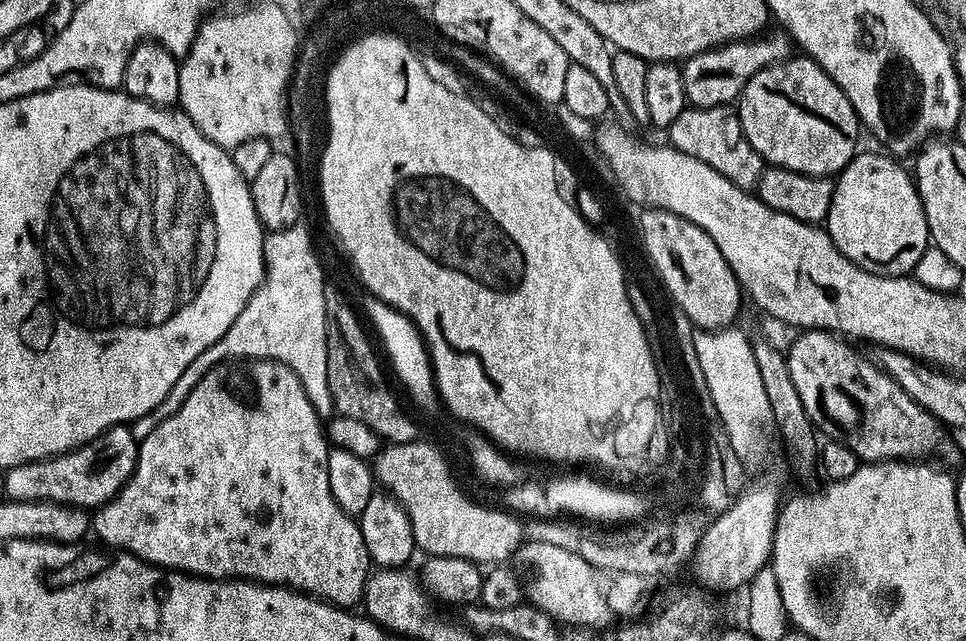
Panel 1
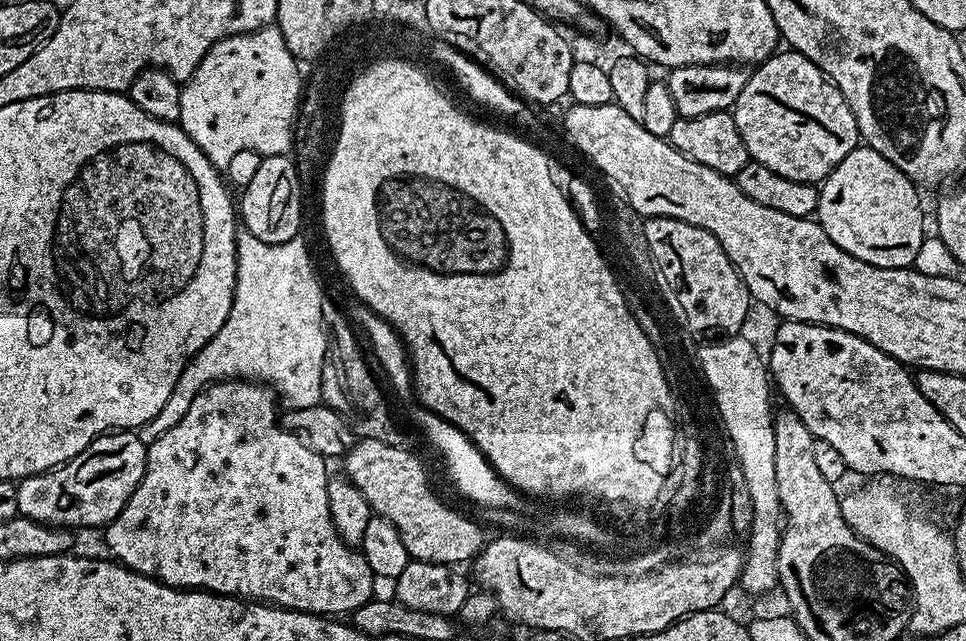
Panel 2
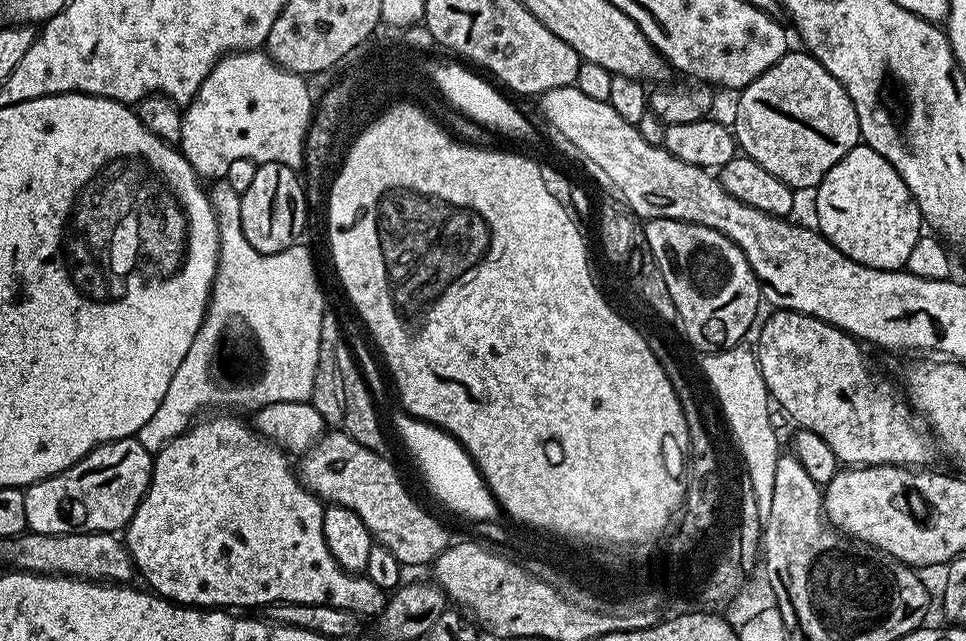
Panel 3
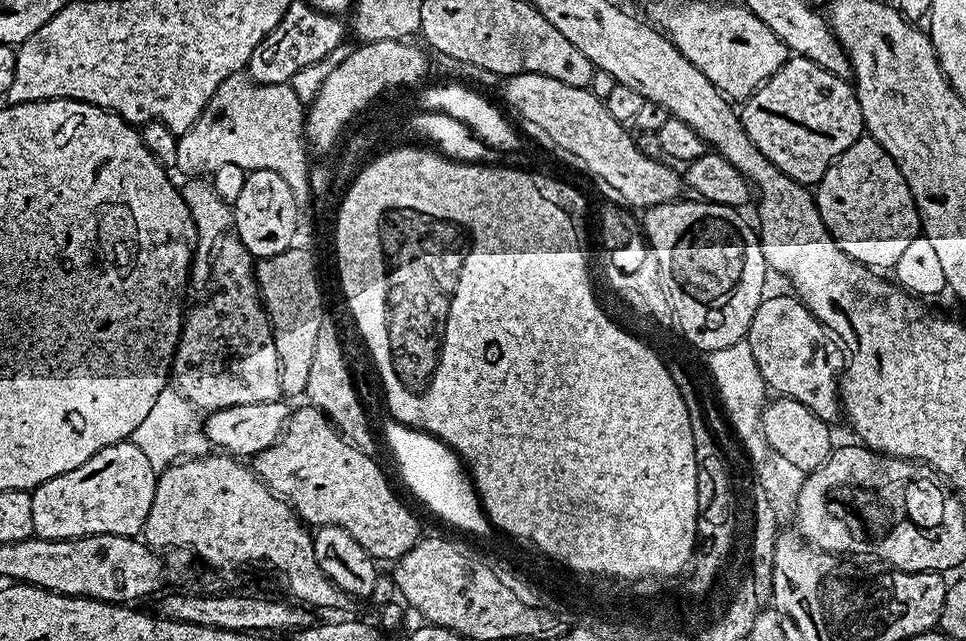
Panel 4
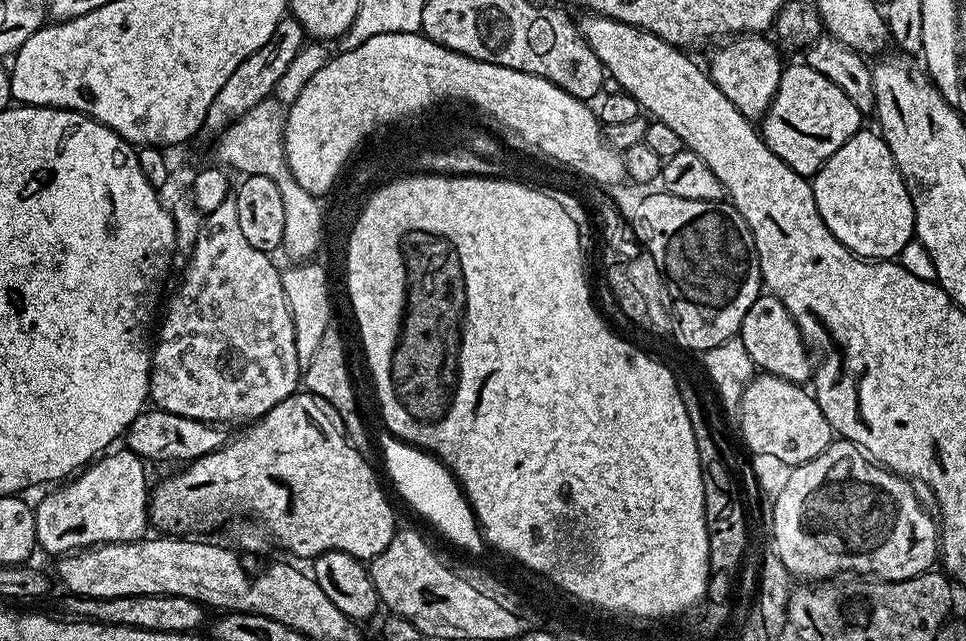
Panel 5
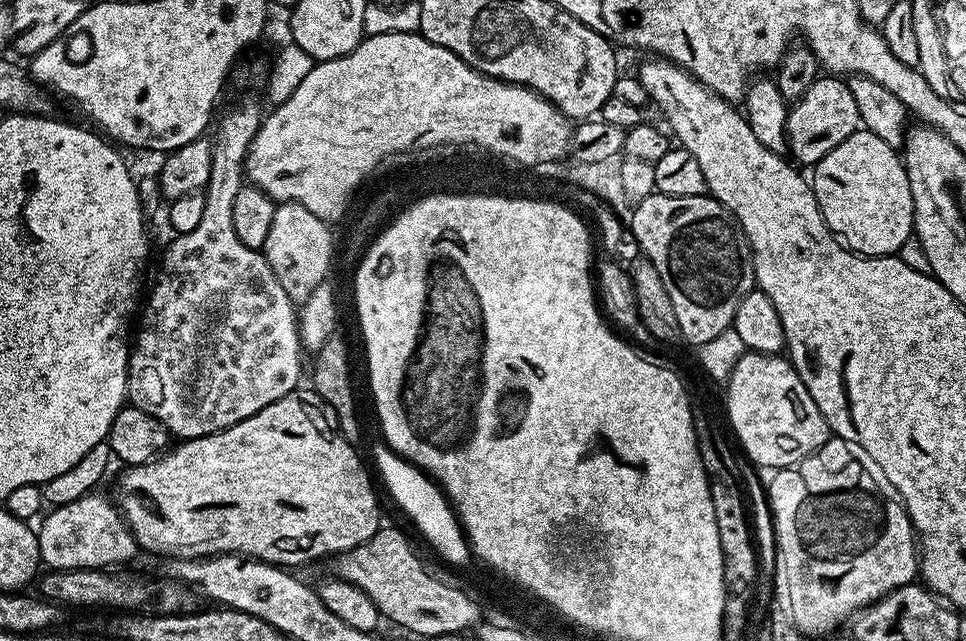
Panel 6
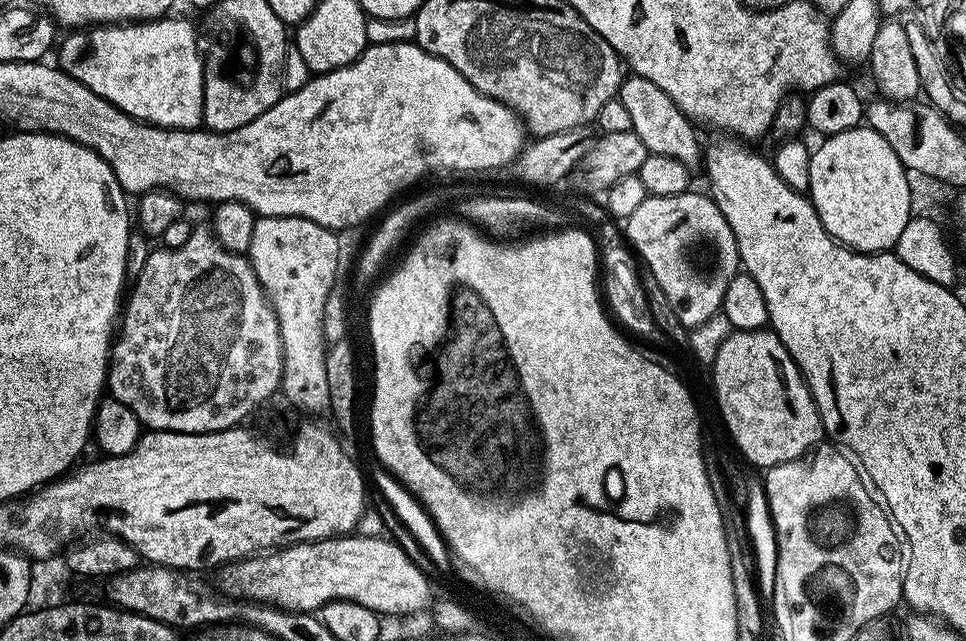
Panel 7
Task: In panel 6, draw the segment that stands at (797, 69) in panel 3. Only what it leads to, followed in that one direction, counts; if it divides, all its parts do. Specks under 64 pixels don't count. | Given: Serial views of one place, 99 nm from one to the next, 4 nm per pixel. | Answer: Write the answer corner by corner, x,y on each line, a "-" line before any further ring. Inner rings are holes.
831,74
821,75
810,86
810,90
806,90
806,94
802,94
802,98
788,109
788,152
797,165
814,166
822,158
826,158
826,154
830,154
834,146
846,142
846,138
850,138
850,134
857,132
860,127
858,102
854,102
854,94
850,94
847,83

